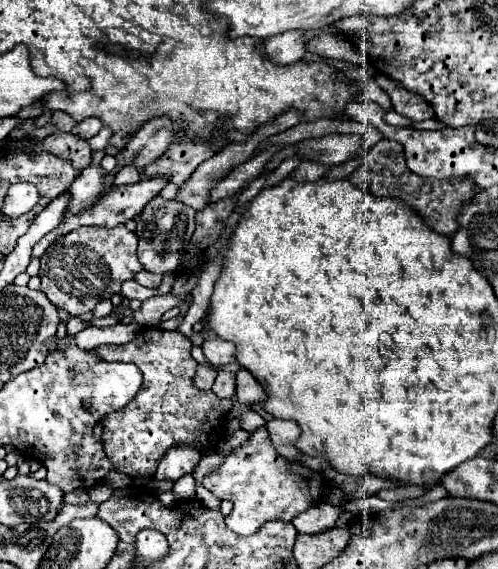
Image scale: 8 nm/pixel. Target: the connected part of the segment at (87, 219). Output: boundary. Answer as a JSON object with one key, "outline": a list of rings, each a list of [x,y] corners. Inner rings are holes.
{"outline":[[[152,176],[150,180],[142,178],[142,180],[136,182],[136,184],[128,184],[128,186],[120,186],[120,188],[118,188],[118,186],[110,188],[110,192],[104,194],[102,200],[100,200],[94,208],[86,210],[86,212],[80,214],[80,216],[68,218],[68,220],[62,224],[62,228],[56,228],[56,230],[52,230],[48,236],[44,236],[44,238],[34,246],[34,256],[42,256],[44,250],[56,240],[56,236],[60,236],[60,234],[64,236],[64,234],[68,234],[68,232],[72,232],[72,230],[76,230],[76,228],[80,228],[80,226],[104,226],[104,228],[112,228],[112,226],[116,226],[116,224],[128,222],[130,218],[134,218],[136,214],[140,214],[142,208],[144,208],[152,198],[156,198],[156,196],[160,194],[160,190],[162,190],[168,182],[170,182],[170,180],[166,180],[166,176]]]}

